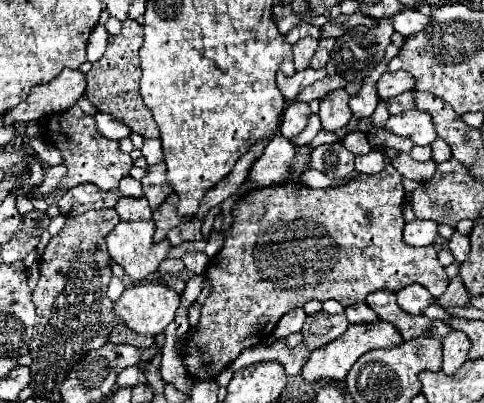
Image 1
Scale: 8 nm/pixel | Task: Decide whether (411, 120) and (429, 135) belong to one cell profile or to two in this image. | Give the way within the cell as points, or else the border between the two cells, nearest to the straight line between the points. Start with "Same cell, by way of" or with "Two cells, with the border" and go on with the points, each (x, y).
Same cell, by way of (424, 123)

